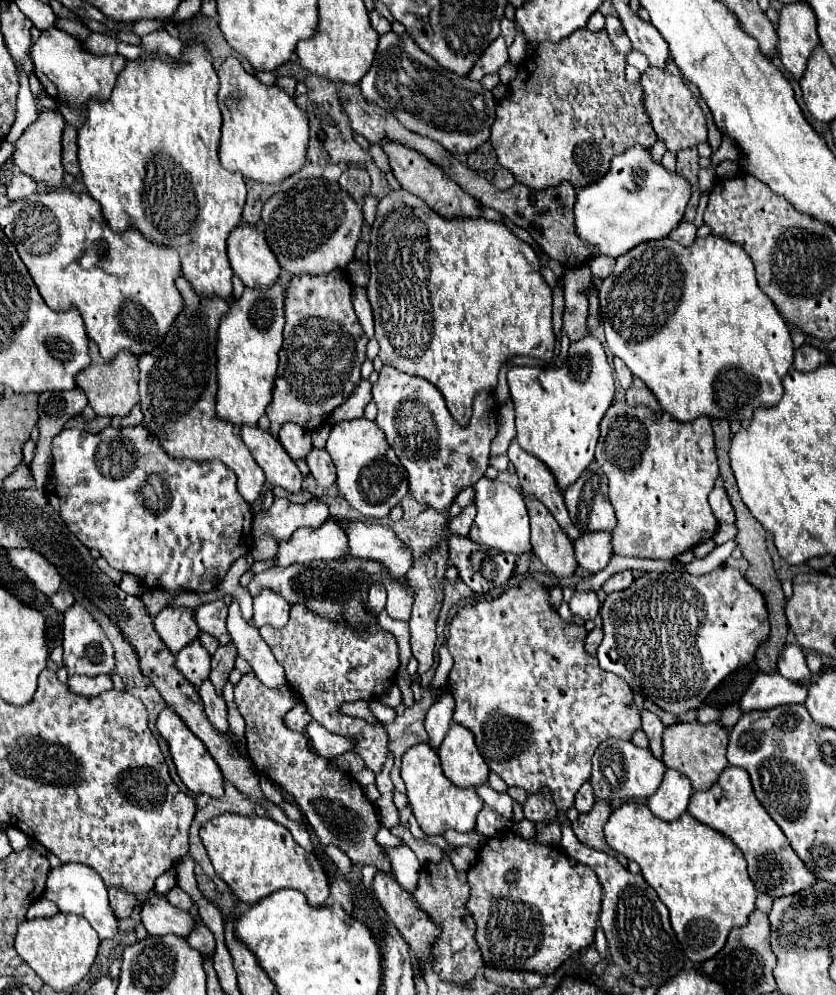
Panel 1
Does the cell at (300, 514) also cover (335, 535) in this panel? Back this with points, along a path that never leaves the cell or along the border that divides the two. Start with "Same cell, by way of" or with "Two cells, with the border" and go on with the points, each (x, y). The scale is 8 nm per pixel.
Two cells, with the border (278, 544), (288, 542), (289, 538), (292, 538), (292, 535), (298, 529), (304, 527), (318, 529), (329, 518)

